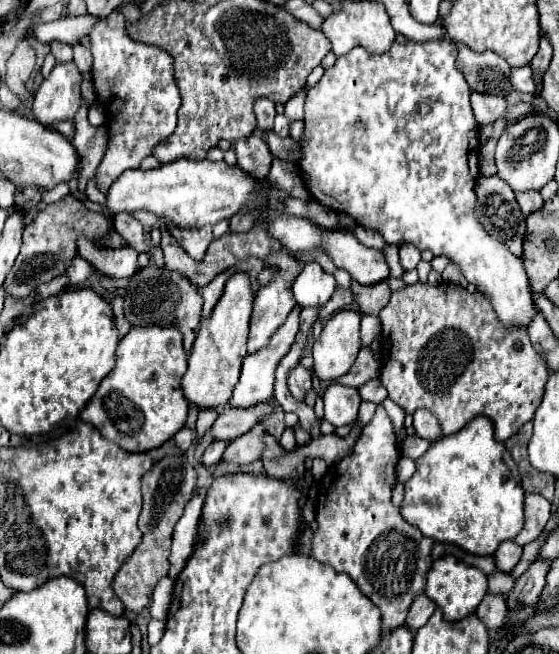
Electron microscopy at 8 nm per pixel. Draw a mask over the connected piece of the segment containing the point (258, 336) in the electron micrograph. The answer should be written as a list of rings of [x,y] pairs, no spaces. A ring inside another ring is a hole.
[[[280,250],[278,254],[266,258],[266,264],[268,264],[268,266],[270,266],[270,264],[278,264],[278,266],[282,268],[282,272],[280,272],[270,284],[266,284],[264,288],[260,288],[260,290],[256,292],[254,310],[252,310],[252,318],[250,318],[248,354],[266,348],[268,342],[270,342],[270,338],[272,338],[272,334],[278,330],[278,326],[282,326],[282,322],[288,318],[290,310],[296,306],[296,302],[294,302],[294,298],[292,298],[292,292],[290,292],[290,284],[294,282],[294,278],[298,276],[298,272],[300,272],[302,268],[300,268],[298,262],[294,260],[294,256],[288,254],[288,252],[284,252],[284,250]]]

